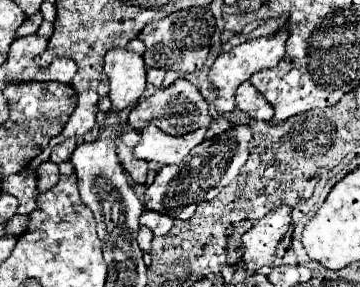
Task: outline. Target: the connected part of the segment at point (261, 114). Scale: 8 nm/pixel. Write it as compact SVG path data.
M244 82L238 86L236 106L254 120L268 122L274 116L274 108L270 108L270 104L264 100L264 96L250 82Z

